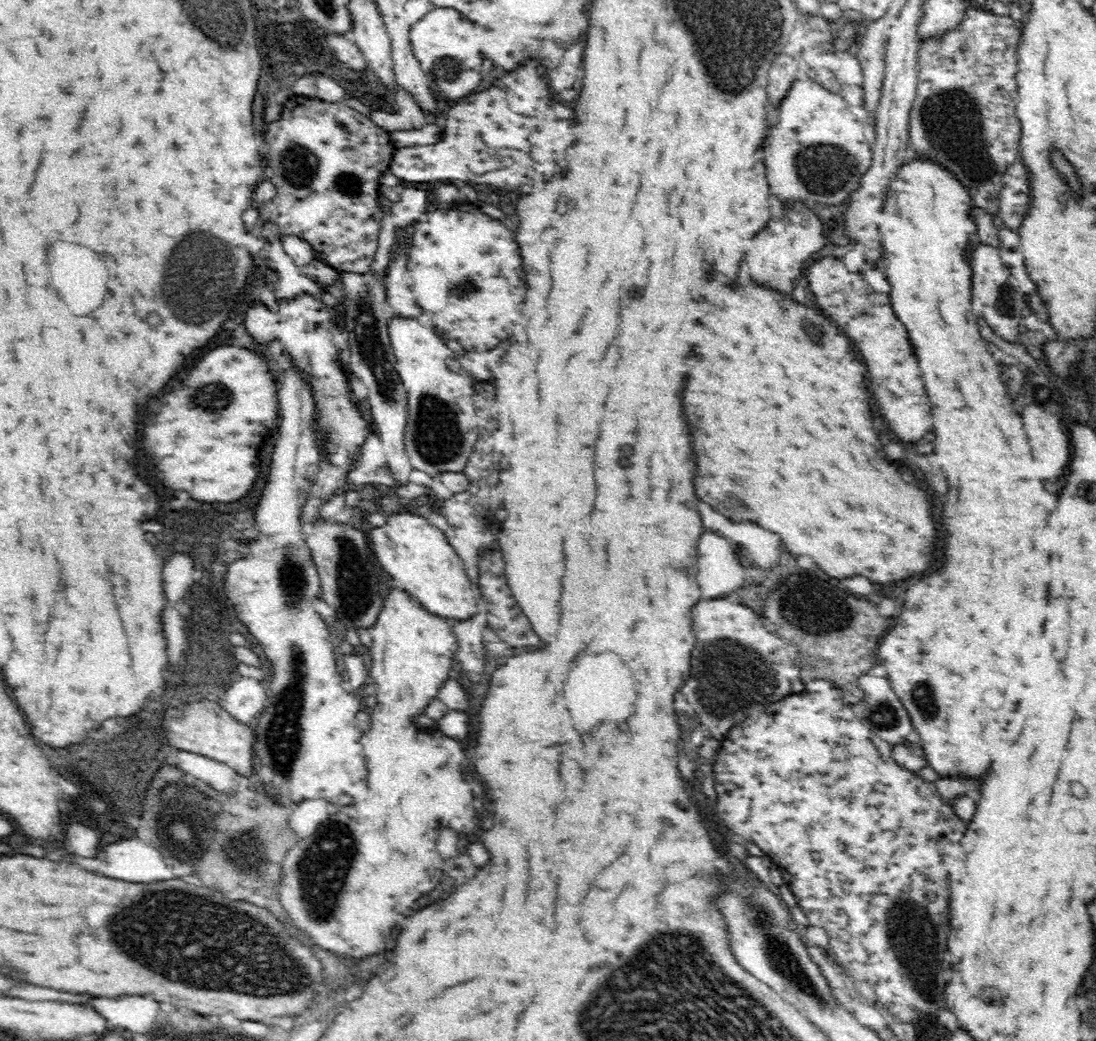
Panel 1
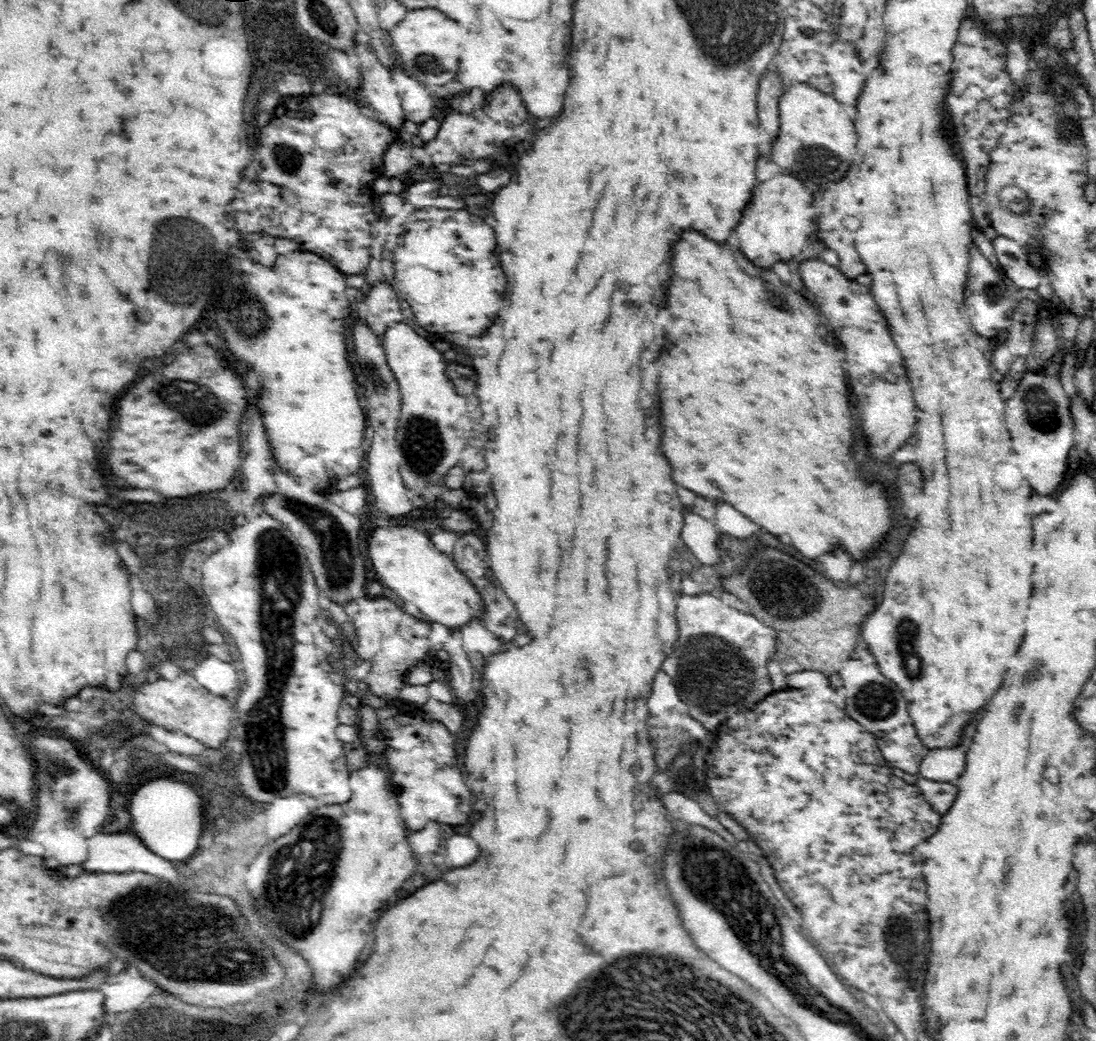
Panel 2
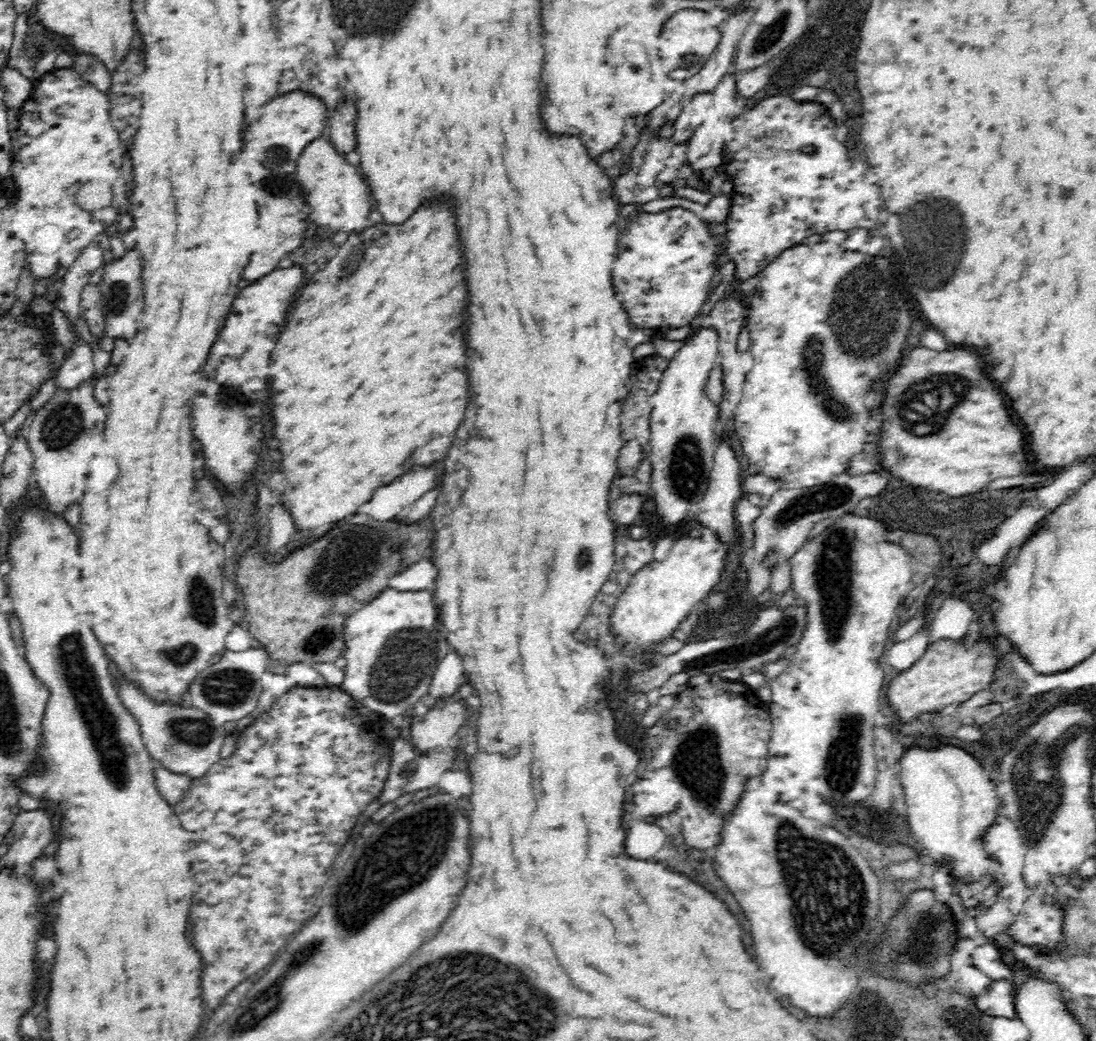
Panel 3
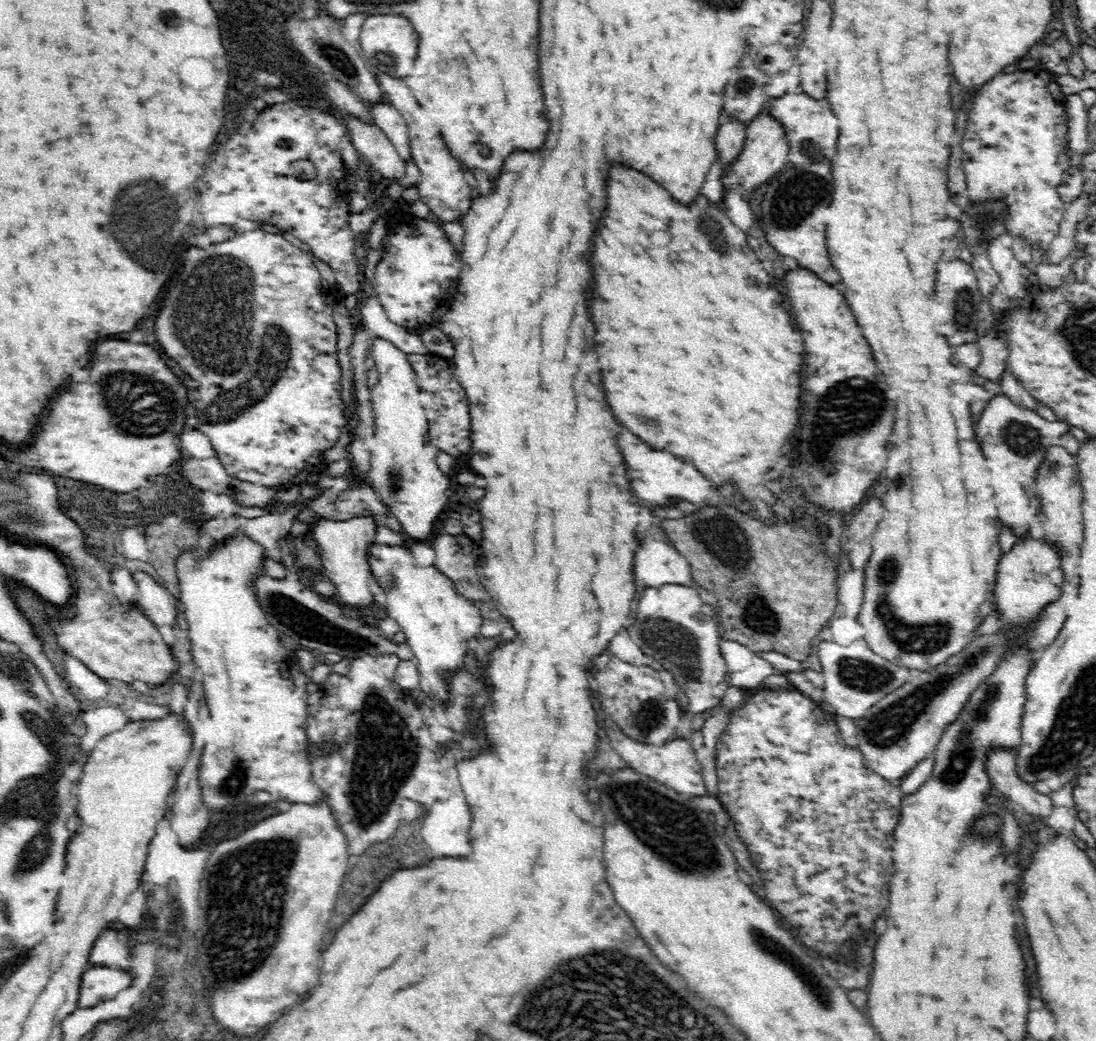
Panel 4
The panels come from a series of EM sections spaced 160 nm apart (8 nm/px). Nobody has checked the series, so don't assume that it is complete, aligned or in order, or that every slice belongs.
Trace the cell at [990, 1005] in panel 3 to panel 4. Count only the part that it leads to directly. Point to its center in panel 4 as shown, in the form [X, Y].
[100, 984]

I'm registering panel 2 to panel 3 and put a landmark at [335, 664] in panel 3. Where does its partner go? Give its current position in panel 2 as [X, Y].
[760, 664]

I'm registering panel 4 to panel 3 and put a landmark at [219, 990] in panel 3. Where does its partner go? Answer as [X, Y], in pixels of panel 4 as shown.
[876, 990]

